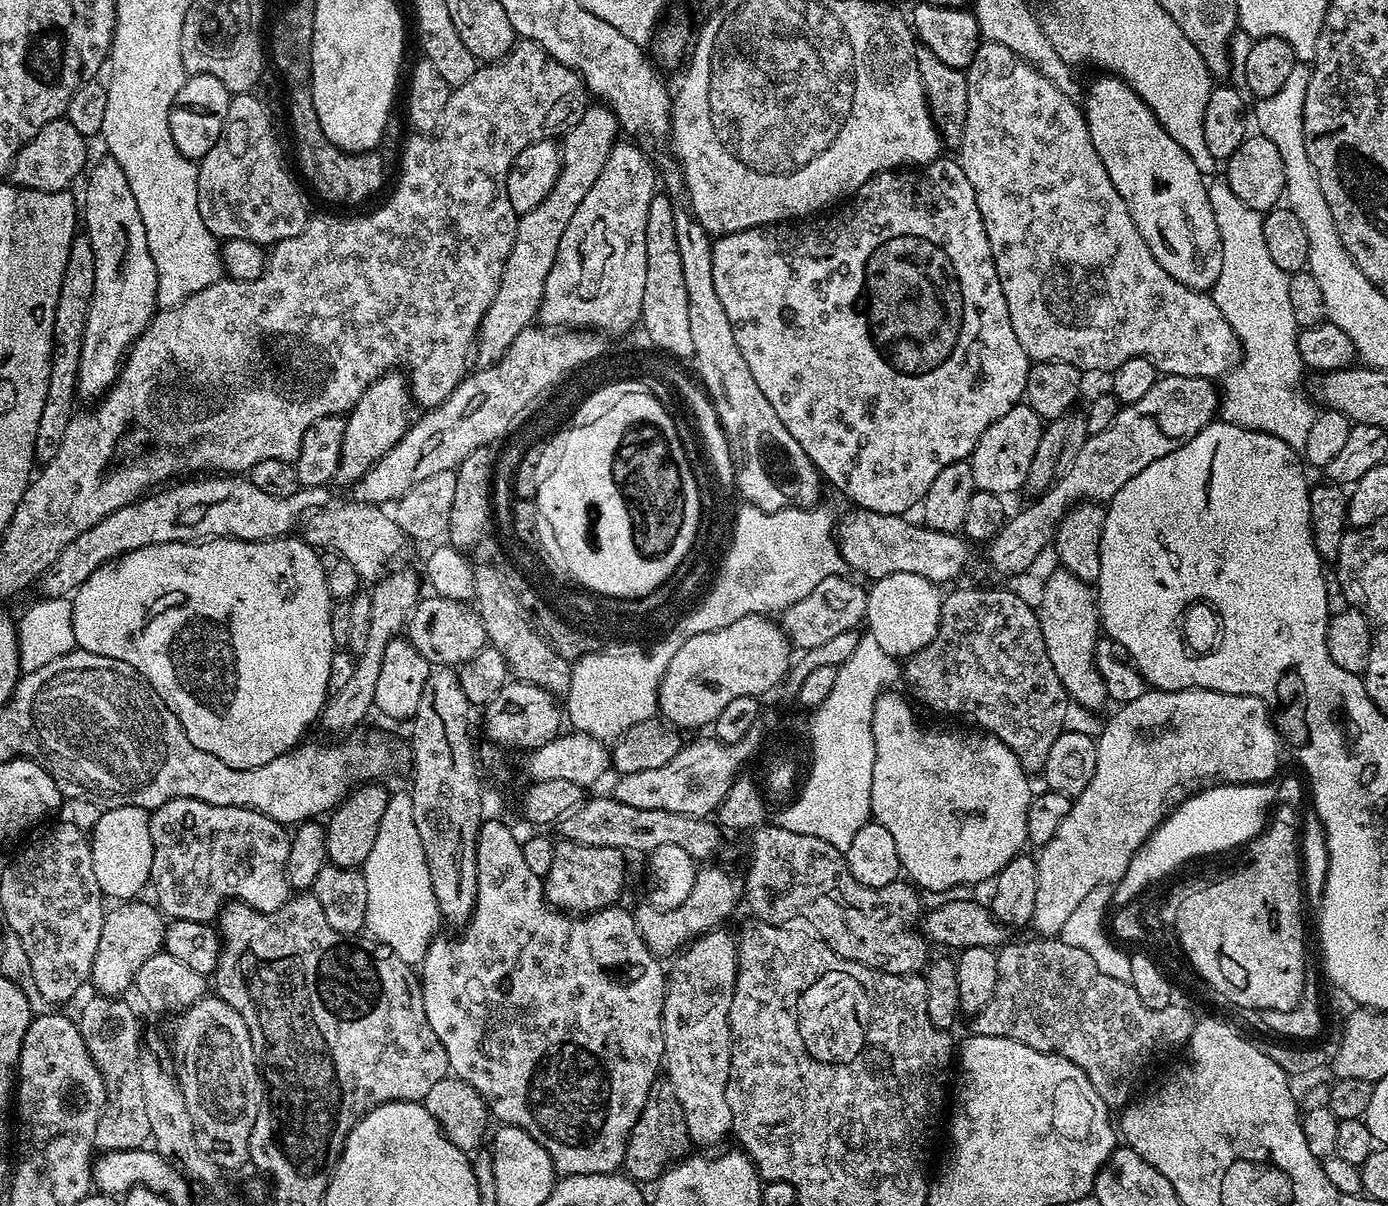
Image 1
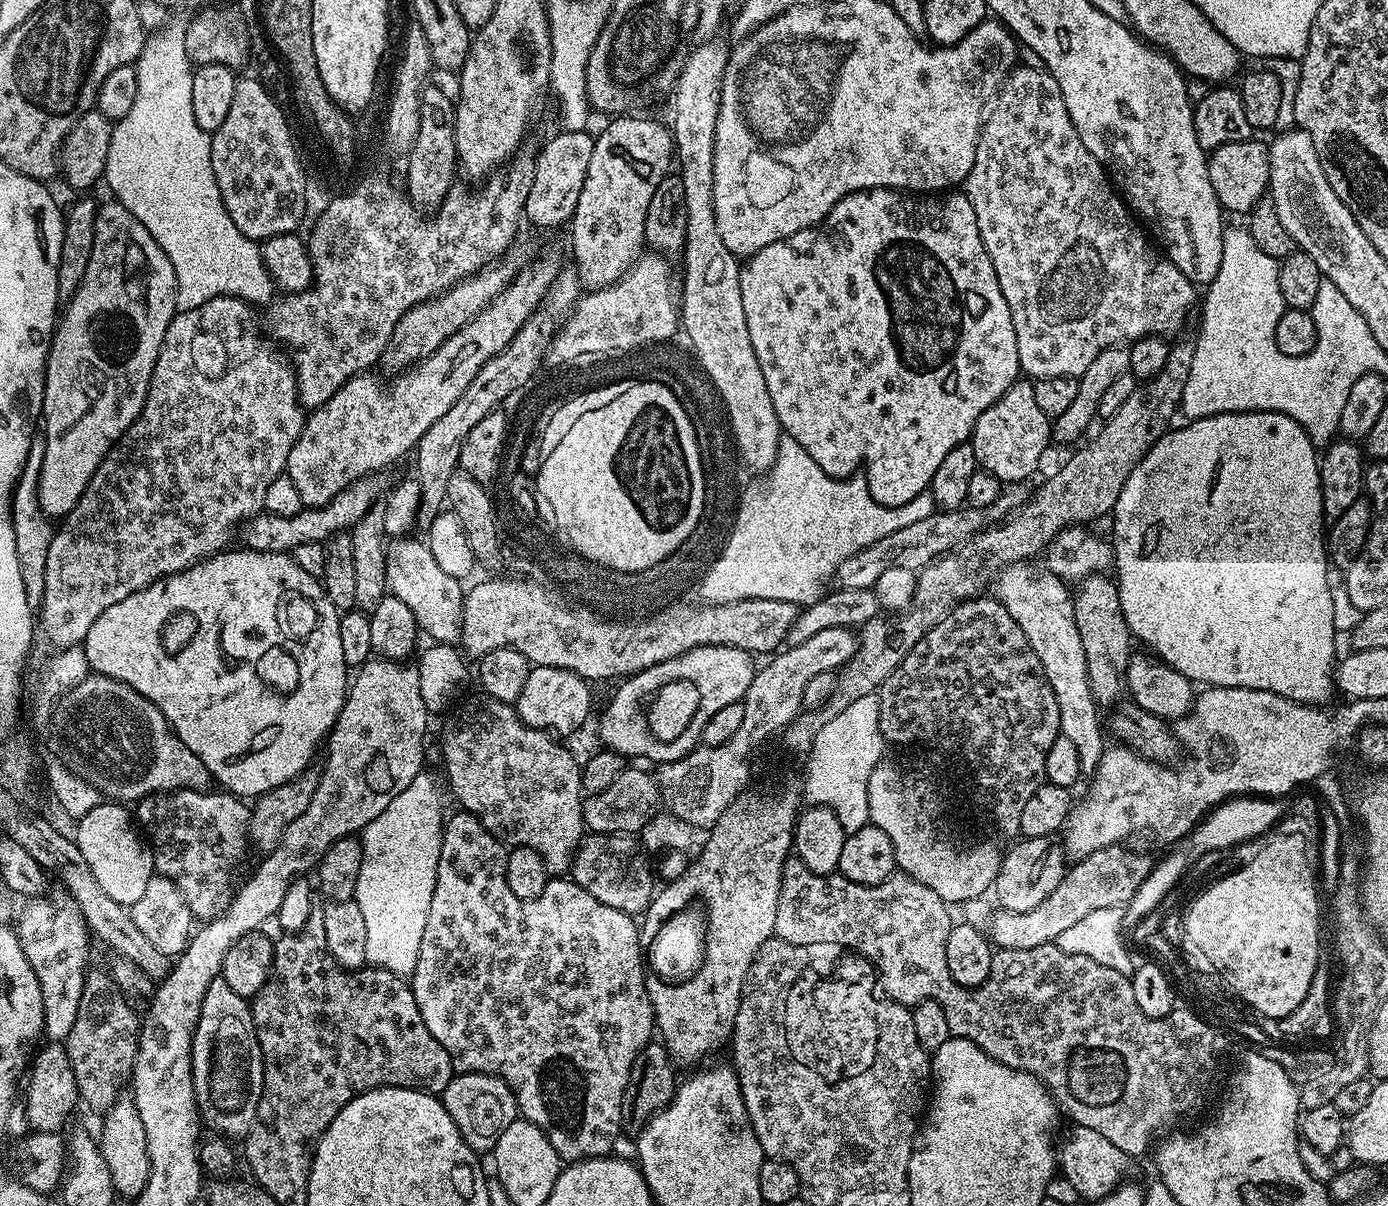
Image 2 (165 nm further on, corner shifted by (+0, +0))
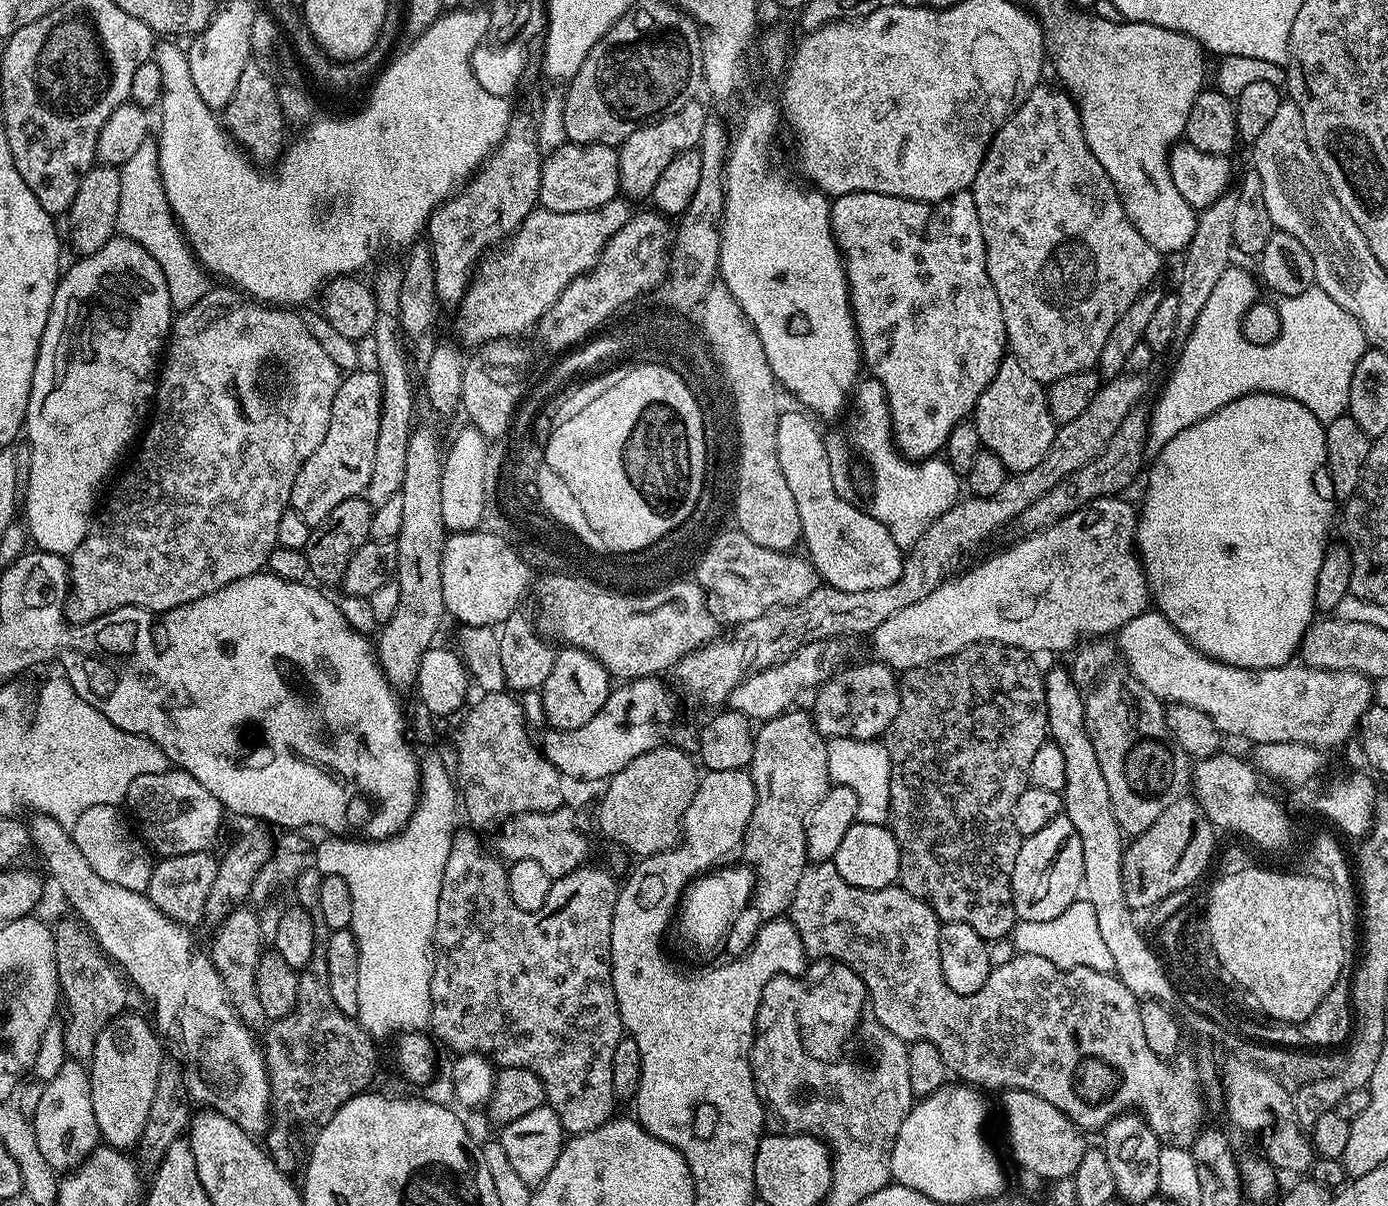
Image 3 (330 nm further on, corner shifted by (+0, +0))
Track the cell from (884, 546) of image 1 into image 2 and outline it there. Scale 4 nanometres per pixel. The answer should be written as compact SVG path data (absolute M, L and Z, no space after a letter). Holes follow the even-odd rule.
M1019 562L1001 567L994 596L1002 606L1006 606L1010 618L1022 626L1026 642L1030 642L1034 654L1038 654L1038 662L1042 662L1042 670L1058 702L1060 735L1070 738L1070 743L1074 745L1081 773L1092 774L1104 753L1106 732L1102 720L1100 724L1100 716L1096 713L1098 705L1090 690L1086 650L1082 650L1078 622L1074 622L1073 593L1070 590L1068 592L1069 587L1065 581L1059 580L1047 570L1039 572L1032 566L1028 562Z

